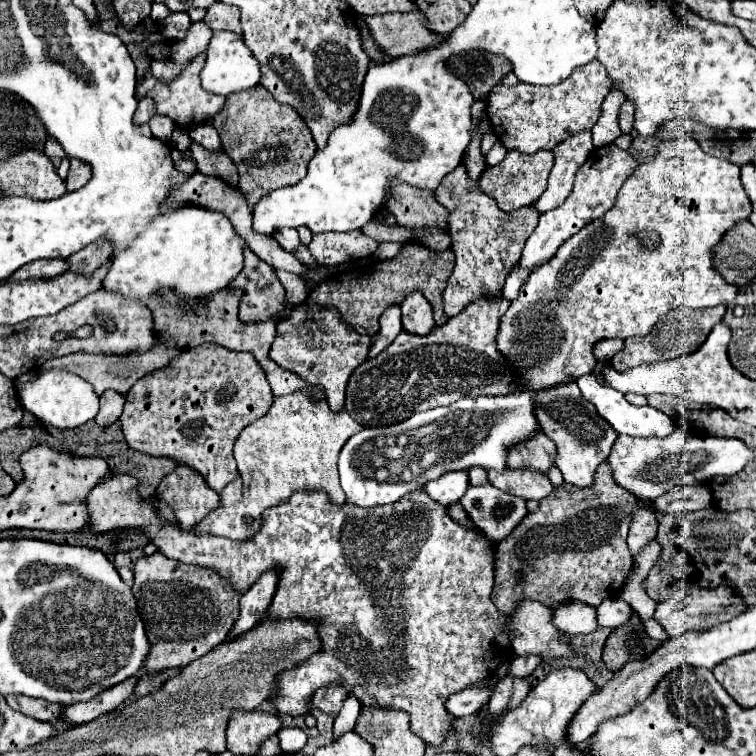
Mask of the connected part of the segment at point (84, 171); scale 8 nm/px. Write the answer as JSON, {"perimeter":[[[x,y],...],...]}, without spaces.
{"perimeter":[[[70,159],[70,171],[66,177],[66,189],[76,191],[90,181],[90,167],[78,159]]]}

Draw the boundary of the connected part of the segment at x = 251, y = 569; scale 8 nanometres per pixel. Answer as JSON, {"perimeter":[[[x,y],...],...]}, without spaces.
{"perimeter":[[[112,475],[96,485],[86,497],[88,529],[92,533],[106,533],[112,529],[140,527],[160,553],[180,563],[212,567],[240,593],[246,593],[272,567],[278,573],[284,573],[284,587],[276,587],[264,621],[304,619],[318,629],[320,649],[300,665],[276,675],[276,691],[268,701],[278,715],[308,715],[316,689],[324,685],[342,685],[358,699],[362,709],[392,707],[410,713],[412,731],[426,743],[438,747],[454,731],[456,717],[448,715],[448,697],[470,683],[490,677],[510,659],[510,619],[500,615],[490,601],[494,561],[488,555],[488,547],[492,547],[492,543],[488,543],[484,533],[476,535],[476,531],[464,531],[464,527],[452,523],[446,509],[428,499],[424,491],[414,491],[408,499],[400,499],[400,503],[374,509],[360,509],[352,503],[332,507],[328,497],[320,493],[294,495],[288,503],[272,507],[272,511],[264,515],[264,527],[256,539],[232,543],[230,539],[196,535],[194,531],[180,531],[176,525],[164,523],[152,505],[138,497],[136,485],[138,481],[130,475]]]}

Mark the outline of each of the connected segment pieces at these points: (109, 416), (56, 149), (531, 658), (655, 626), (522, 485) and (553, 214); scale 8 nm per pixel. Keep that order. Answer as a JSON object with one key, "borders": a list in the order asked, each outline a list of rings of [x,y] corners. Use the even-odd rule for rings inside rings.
{"borders":[[[[104,391],[100,395],[100,411],[96,415],[96,423],[100,427],[108,427],[112,423],[118,421],[118,417],[122,415],[122,407],[124,407],[124,395],[116,393],[116,391]]],[[[50,137],[46,139],[46,149],[44,149],[44,153],[46,153],[50,159],[62,159],[62,157],[66,157],[64,149],[62,149],[56,141],[52,141]]],[[[528,655],[528,657],[516,657],[512,659],[510,663],[510,669],[508,669],[508,677],[514,677],[514,679],[526,679],[528,675],[532,675],[532,671],[536,669],[536,665],[540,663],[540,659],[536,659],[536,655]]],[[[650,617],[650,619],[642,619],[642,625],[644,625],[646,633],[648,633],[652,639],[658,639],[658,641],[668,641],[668,635],[666,635],[664,627],[662,627],[662,625],[660,625],[654,617]]],[[[508,469],[504,473],[488,471],[488,479],[494,487],[510,495],[518,495],[526,501],[528,499],[542,501],[554,491],[550,479],[546,475],[536,475],[536,471],[516,471],[516,469]]],[[[614,143],[594,149],[592,155],[586,159],[586,163],[578,169],[574,187],[572,187],[572,193],[568,195],[568,199],[560,207],[540,215],[540,223],[538,223],[536,231],[528,237],[528,241],[524,245],[524,251],[520,257],[520,269],[534,269],[538,265],[548,263],[564,241],[568,241],[574,233],[578,233],[590,221],[602,217],[614,205],[618,189],[634,173],[636,167],[638,167],[636,159],[632,159],[632,155],[628,155],[628,151],[622,151]]]]}

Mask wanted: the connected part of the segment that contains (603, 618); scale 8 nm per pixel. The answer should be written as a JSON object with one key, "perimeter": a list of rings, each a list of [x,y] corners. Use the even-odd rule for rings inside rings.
{"perimeter":[[[616,597],[616,599],[604,599],[604,603],[598,607],[598,623],[602,627],[610,627],[610,629],[616,629],[620,627],[622,623],[628,623],[630,617],[632,617],[632,607]]]}

